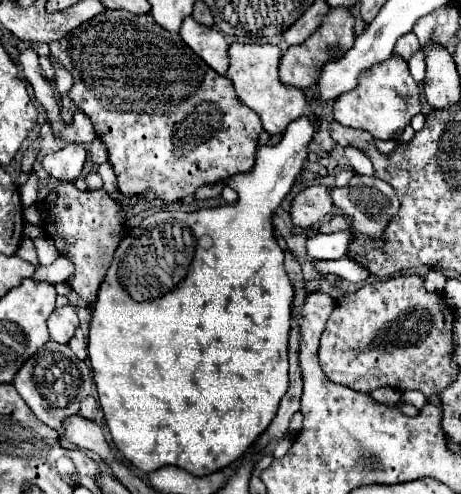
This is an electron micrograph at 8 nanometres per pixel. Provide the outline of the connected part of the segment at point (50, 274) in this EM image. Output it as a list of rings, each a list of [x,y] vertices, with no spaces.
[[[57,257],[55,263],[49,266],[38,266],[32,276],[37,281],[49,281],[49,283],[63,283],[73,275],[73,263],[65,257]]]

